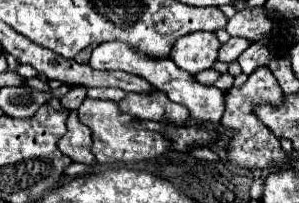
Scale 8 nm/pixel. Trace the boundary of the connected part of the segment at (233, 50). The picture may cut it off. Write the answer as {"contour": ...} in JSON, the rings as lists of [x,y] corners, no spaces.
{"contour":[[[229,38],[229,42],[219,48],[219,56],[217,56],[217,58],[219,58],[221,62],[233,62],[233,60],[237,60],[239,54],[241,54],[243,50],[247,50],[251,44],[253,44],[253,42],[251,42],[251,40],[245,40],[245,38]]]}

